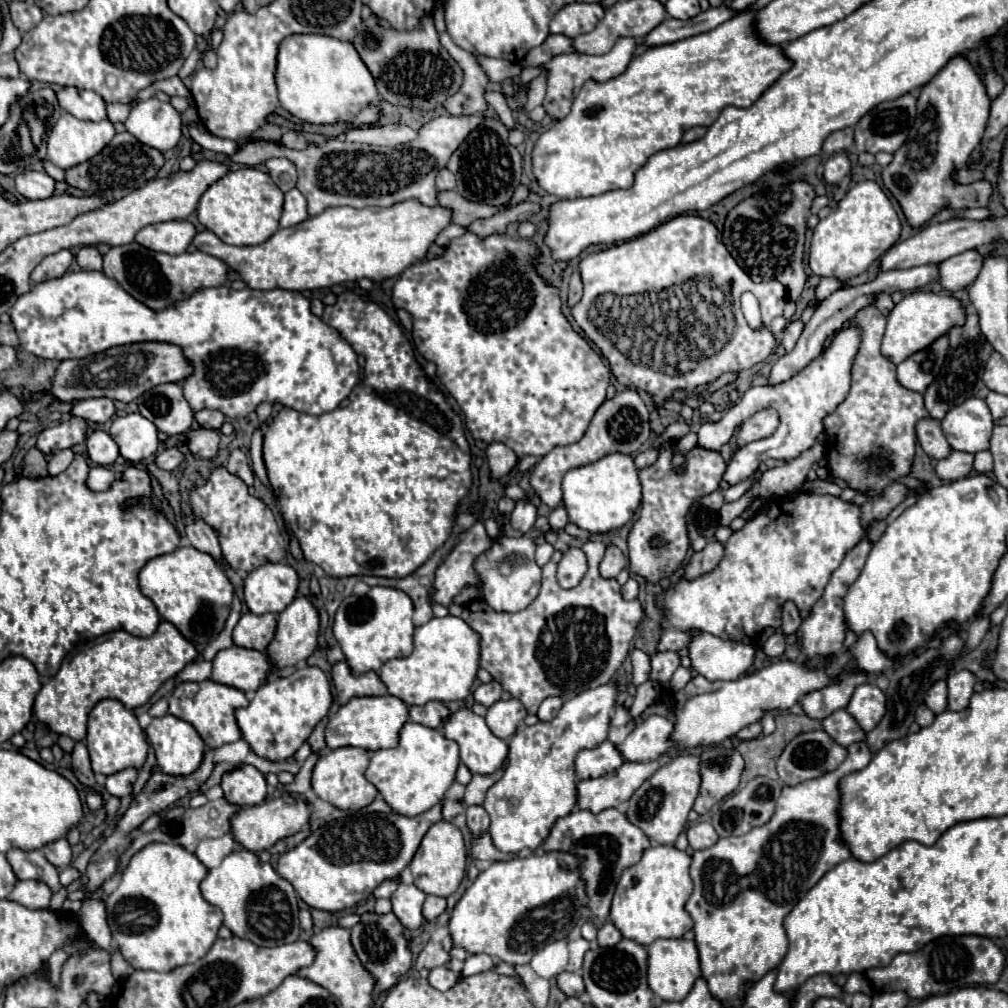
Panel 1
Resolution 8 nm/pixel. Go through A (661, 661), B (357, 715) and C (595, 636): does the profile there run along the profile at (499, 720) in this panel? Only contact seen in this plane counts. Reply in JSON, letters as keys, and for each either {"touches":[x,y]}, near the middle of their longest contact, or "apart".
{"A":"apart","B":"apart","C":{"touches":[521,704]}}

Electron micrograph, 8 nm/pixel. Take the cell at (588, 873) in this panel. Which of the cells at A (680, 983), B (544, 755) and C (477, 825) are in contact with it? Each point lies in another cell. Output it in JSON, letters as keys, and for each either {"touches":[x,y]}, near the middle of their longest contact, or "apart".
{"A":"apart","B":{"touches":[553,824]},"C":"apart"}

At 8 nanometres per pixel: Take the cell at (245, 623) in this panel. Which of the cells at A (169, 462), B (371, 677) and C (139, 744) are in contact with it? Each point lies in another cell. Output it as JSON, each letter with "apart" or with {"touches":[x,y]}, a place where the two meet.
{"A":"apart","B":"apart","C":"apart"}

